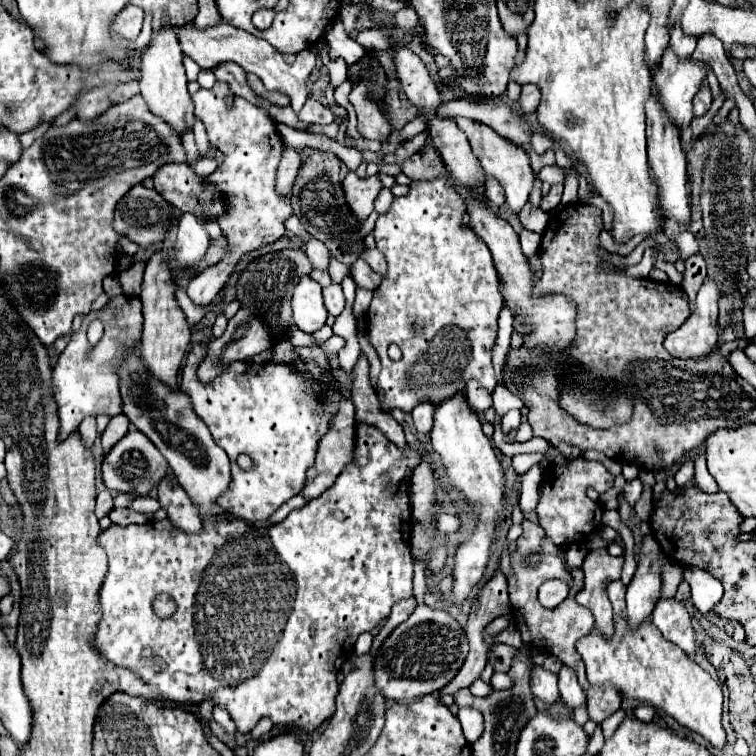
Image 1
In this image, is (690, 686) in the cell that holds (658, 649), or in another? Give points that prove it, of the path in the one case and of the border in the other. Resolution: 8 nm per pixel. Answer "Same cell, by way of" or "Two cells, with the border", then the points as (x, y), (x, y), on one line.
Same cell, by way of (665, 664)

